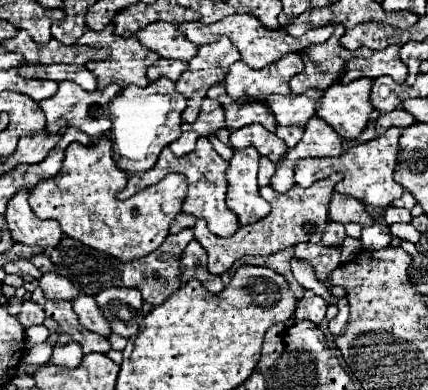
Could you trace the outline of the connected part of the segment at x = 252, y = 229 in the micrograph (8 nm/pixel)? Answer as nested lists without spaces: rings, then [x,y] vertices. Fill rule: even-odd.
[[[339,173],[321,179],[317,183],[313,183],[311,187],[303,189],[299,185],[293,185],[287,193],[277,193],[273,187],[261,187],[261,197],[265,201],[271,203],[271,213],[269,217],[245,225],[241,227],[233,237],[223,239],[213,235],[205,221],[197,221],[195,223],[195,239],[201,243],[201,247],[207,251],[209,255],[209,271],[213,275],[223,275],[225,271],[229,271],[233,267],[233,263],[245,255],[271,255],[277,251],[283,251],[287,247],[293,247],[297,243],[319,243],[321,241],[321,233],[329,221],[329,201],[331,201],[331,193],[333,187],[341,181],[343,177]]]

